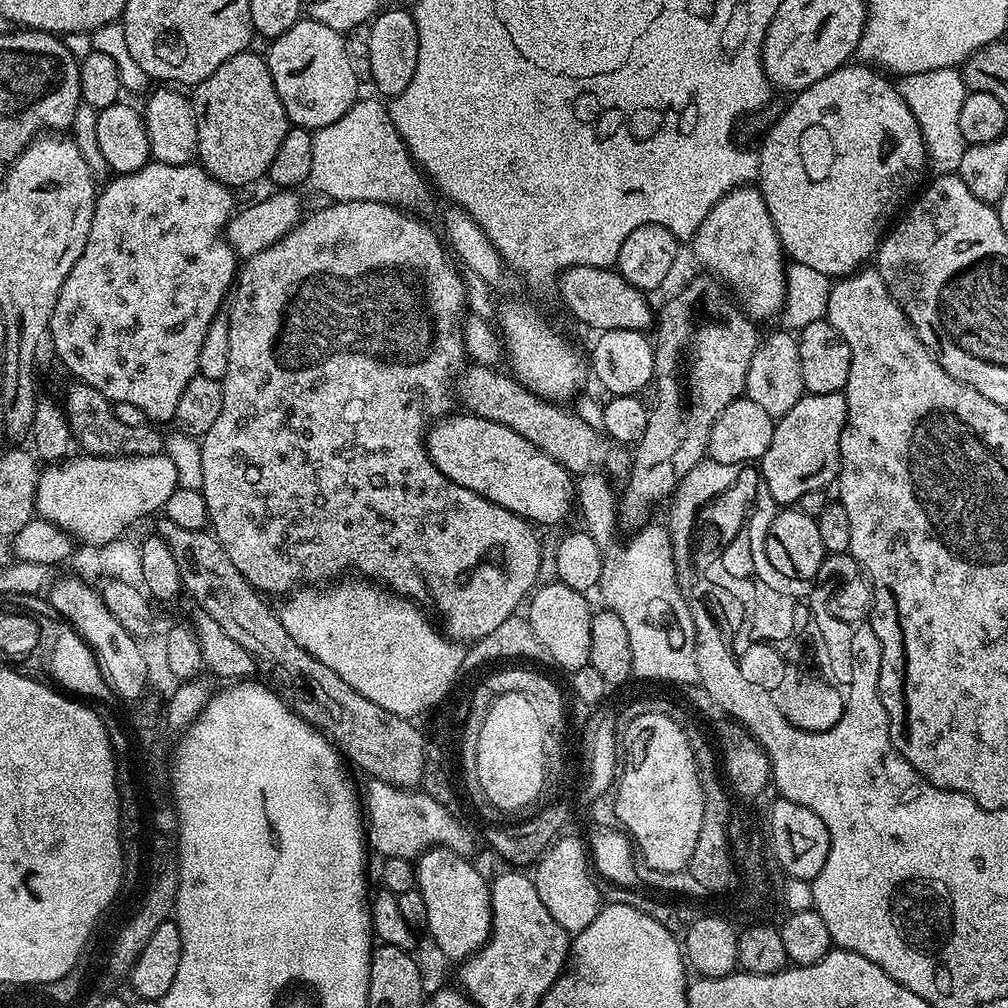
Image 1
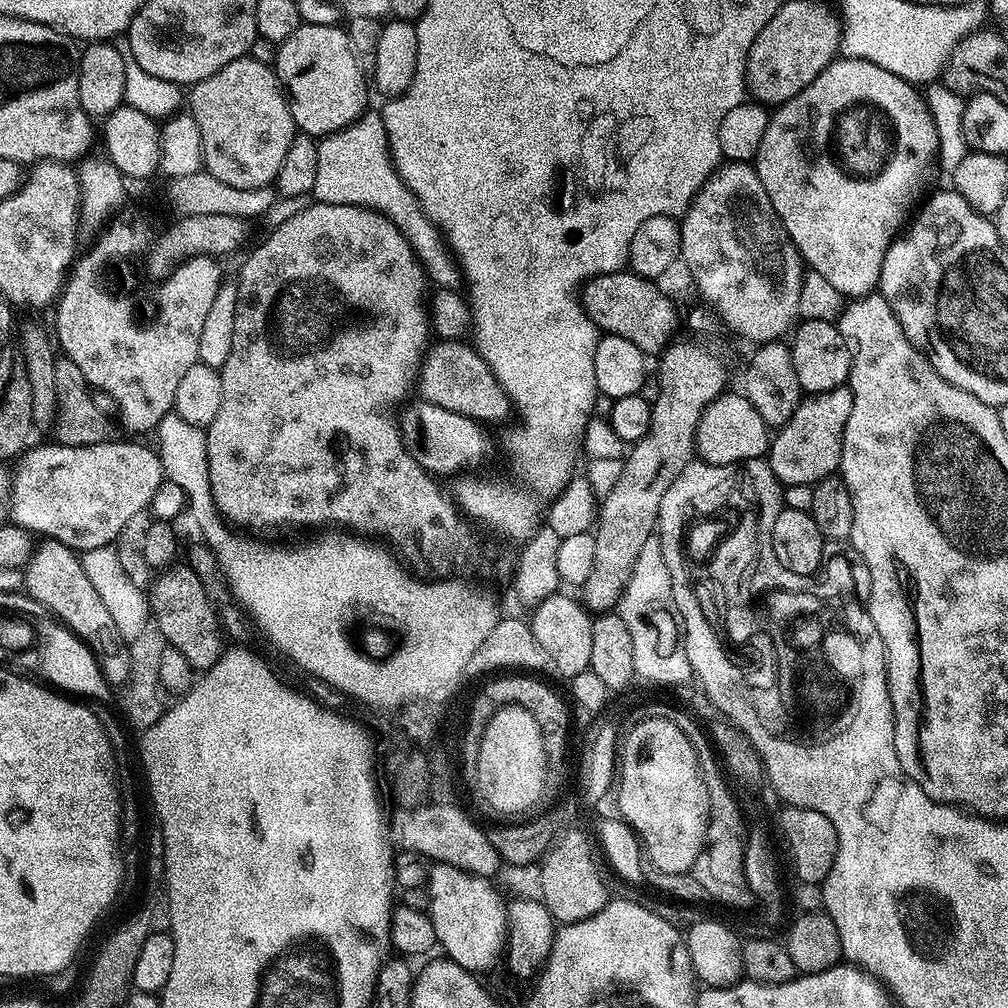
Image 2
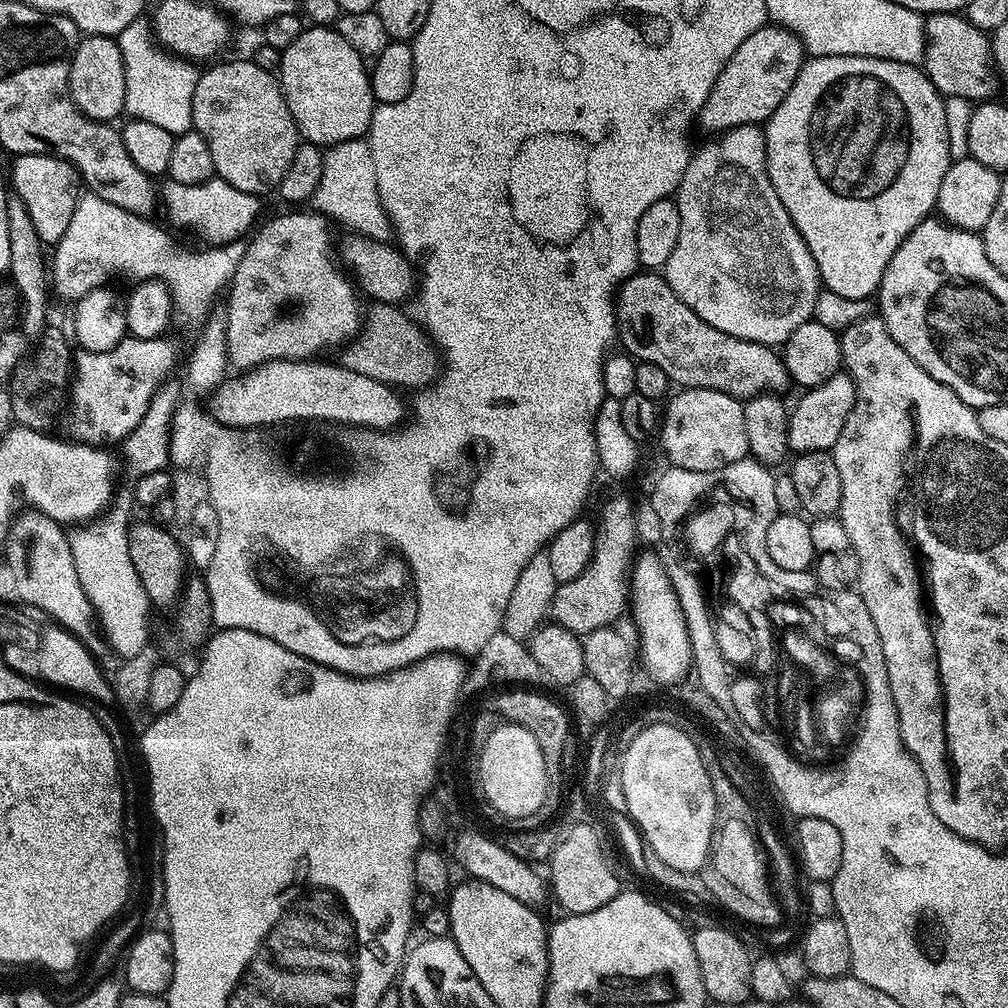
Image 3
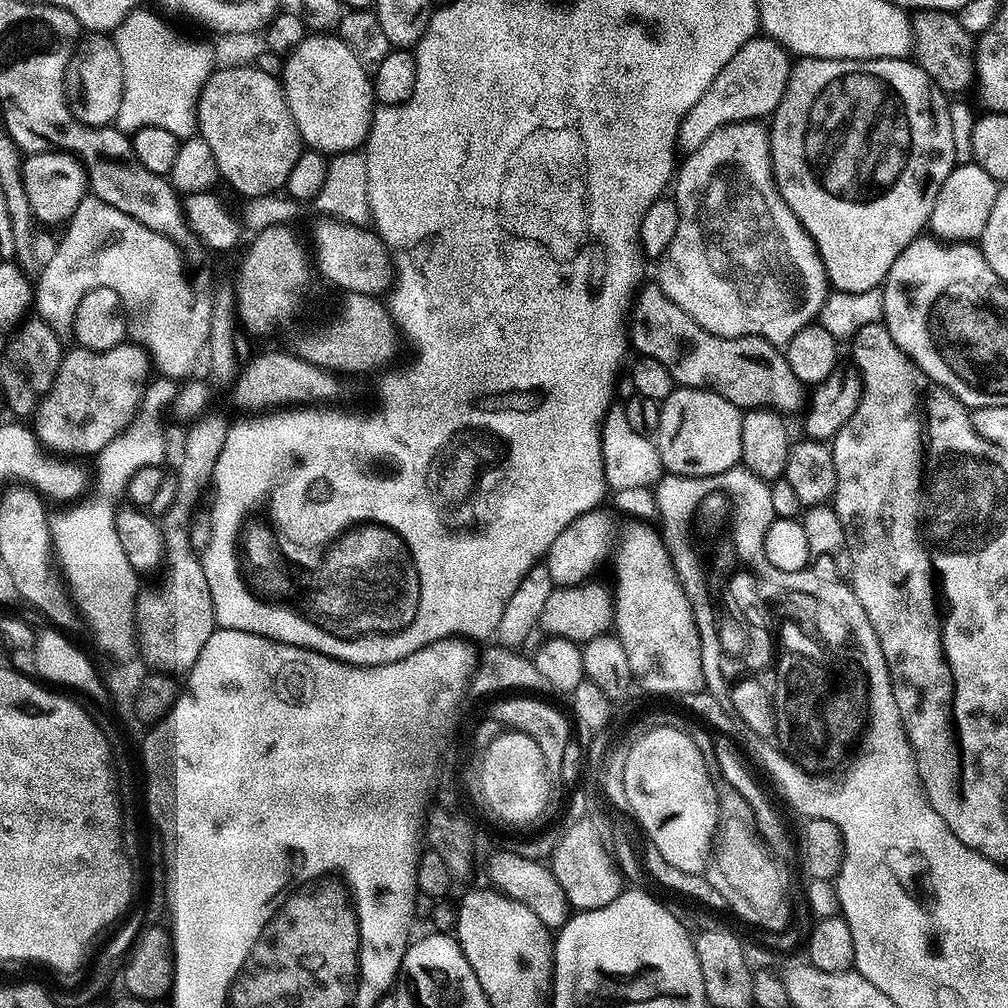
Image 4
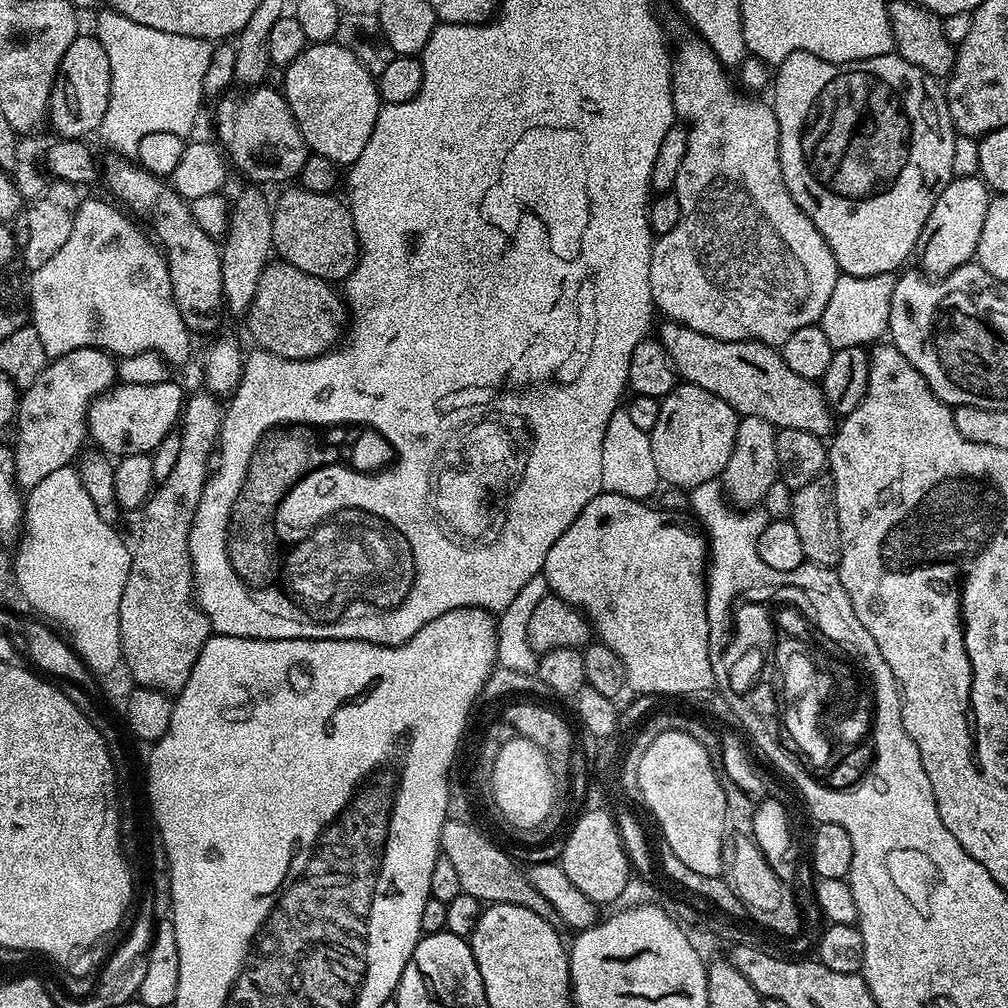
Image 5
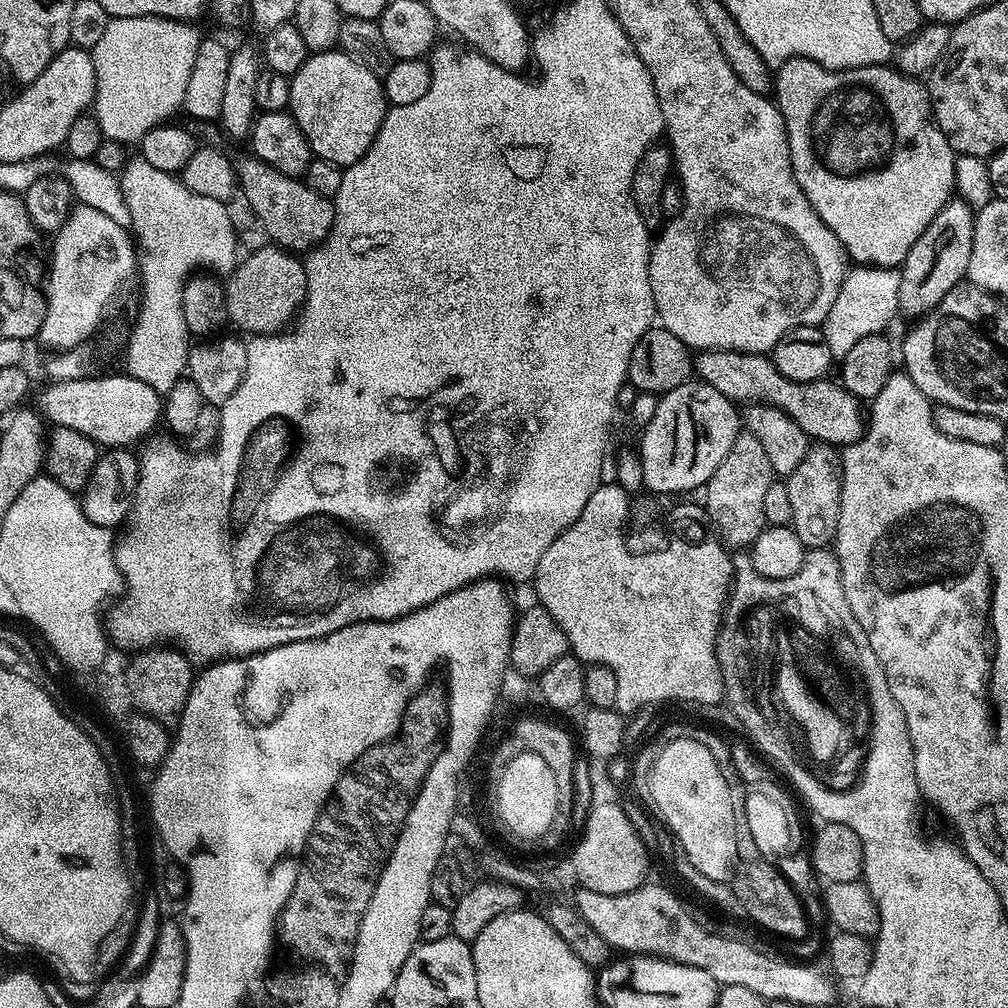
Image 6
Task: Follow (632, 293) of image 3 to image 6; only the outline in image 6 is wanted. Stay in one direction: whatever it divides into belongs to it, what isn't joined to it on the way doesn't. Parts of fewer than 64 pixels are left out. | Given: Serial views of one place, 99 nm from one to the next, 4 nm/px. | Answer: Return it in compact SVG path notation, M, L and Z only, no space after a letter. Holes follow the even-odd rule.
M700 350L694 356L694 372L703 383L714 386L718 394L737 406L767 406L785 412L798 422L798 426L802 426L802 430L806 430L808 437L822 444L853 444L866 427L861 401L850 395L835 379L794 382L786 378L786 374L778 374L772 359L758 352Z

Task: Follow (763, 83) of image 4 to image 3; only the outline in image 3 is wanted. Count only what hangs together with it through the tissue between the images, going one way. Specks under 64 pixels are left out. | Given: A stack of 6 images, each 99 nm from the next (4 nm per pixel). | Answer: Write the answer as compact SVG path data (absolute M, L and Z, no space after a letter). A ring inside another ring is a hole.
M769 22L754 30L754 34L750 34L734 54L730 54L730 62L726 62L722 74L718 74L700 111L699 123L716 132L712 134L743 124L763 125L772 117L774 110L782 106L782 98L790 94L790 86L794 86L794 78L798 78L805 59L806 47L791 28Z

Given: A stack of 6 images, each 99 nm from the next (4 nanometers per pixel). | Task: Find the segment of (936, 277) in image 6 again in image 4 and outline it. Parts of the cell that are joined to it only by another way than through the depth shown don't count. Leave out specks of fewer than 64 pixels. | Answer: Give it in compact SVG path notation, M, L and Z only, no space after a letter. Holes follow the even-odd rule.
M975 162L957 164L946 182L942 182L942 190L938 190L934 210L928 219L931 235L941 242L979 241L982 230L986 230L986 222L990 219L990 210L994 210L994 198L998 198L999 193L998 181L990 178L982 166Z

